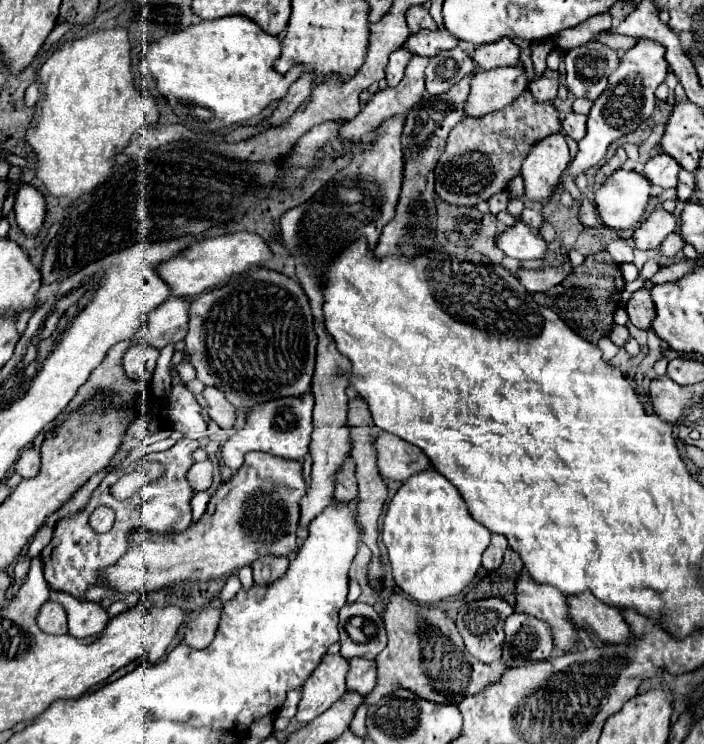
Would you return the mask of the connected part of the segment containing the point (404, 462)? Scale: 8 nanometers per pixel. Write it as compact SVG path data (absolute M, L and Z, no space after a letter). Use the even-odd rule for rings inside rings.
M394 434L376 436L374 448L378 452L380 474L390 480L402 482L402 480L410 478L412 474L430 468L430 460L426 458L426 454L420 448L404 442L402 438L398 438Z

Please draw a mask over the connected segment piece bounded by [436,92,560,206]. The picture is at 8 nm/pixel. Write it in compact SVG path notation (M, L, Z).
M524 92L512 108L492 112L480 118L468 116L448 136L444 154L436 166L436 194L456 206L476 206L490 196L504 192L508 182L520 174L522 162L530 148L550 136L560 132L560 120L554 104L540 104L532 100L530 92Z

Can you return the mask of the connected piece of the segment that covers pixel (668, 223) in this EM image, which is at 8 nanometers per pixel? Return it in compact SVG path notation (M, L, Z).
M658 208L634 230L634 242L640 250L654 250L666 240L666 236L676 232L676 228L678 222L674 214Z

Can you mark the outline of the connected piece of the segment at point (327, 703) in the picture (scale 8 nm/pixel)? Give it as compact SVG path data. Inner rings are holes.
M326 654L302 686L302 700L298 704L296 720L312 722L328 710L346 692L348 670L348 660L342 654Z

